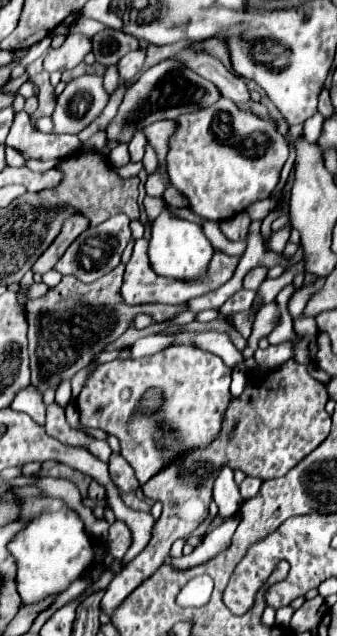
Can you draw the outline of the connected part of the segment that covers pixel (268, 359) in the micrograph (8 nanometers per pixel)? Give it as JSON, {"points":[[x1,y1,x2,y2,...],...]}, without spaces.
{"points":[[283,343,283,345,277,345,277,347,269,347,269,349,257,349,253,353,255,361,259,365,267,365,269,369,277,369,281,363,289,361,293,357,293,343]]}

